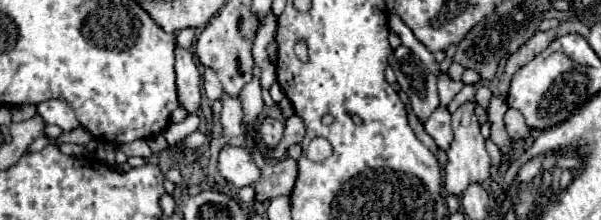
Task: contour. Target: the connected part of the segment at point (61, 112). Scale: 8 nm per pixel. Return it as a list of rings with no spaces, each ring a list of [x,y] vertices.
[[[45,100],[37,104],[37,112],[47,124],[57,124],[65,132],[79,128],[75,112],[69,108],[69,104],[65,104],[65,100]]]

